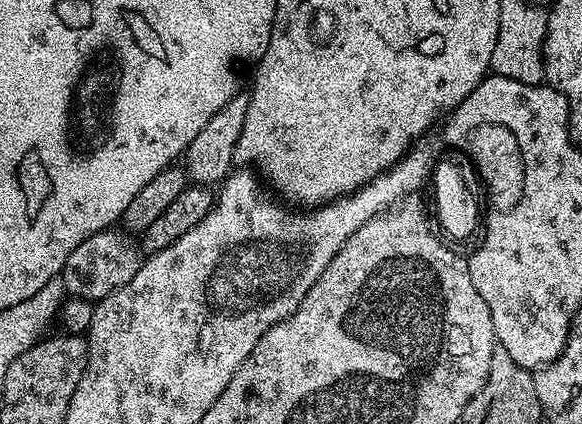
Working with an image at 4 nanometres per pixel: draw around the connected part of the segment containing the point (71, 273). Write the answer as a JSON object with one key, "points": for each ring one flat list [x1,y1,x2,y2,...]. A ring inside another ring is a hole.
{"points":[[123,230,98,232,85,238,85,242,81,242,81,246,77,246,73,254,69,254,63,267,61,275,66,295,71,298,98,302,104,300,109,294,113,294,113,290,125,286,125,282,129,282,129,278,137,274,141,263,140,245,136,241,134,244,133,241,127,239,131,238]]}

